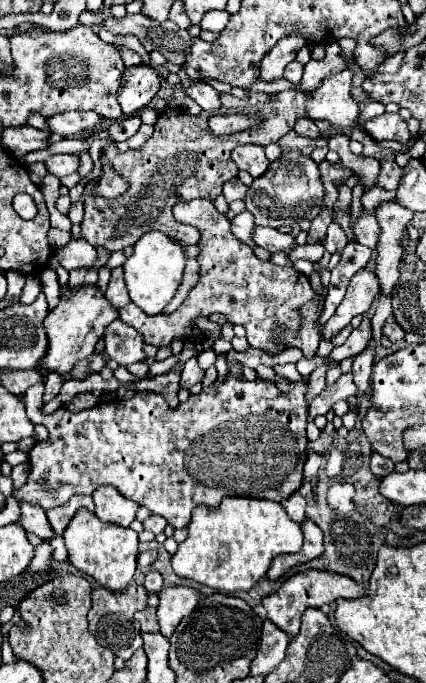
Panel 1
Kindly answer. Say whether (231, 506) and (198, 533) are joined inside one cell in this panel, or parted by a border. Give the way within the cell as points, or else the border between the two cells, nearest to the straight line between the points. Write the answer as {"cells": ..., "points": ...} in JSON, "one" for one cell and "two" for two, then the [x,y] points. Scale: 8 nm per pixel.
{"cells":"one","points":[[212,519]]}

